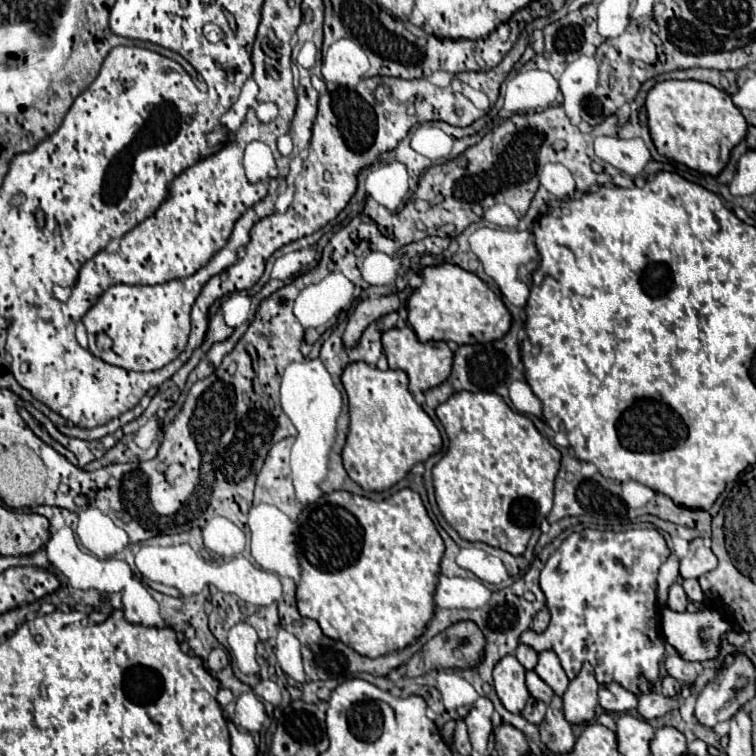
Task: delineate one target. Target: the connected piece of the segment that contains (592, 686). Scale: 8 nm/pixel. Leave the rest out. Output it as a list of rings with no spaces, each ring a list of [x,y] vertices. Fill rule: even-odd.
[[[583,663],[579,675],[569,683],[567,691],[563,693],[563,709],[565,719],[569,723],[585,723],[595,717],[595,707],[599,703],[597,697],[599,683],[593,673],[591,663]]]

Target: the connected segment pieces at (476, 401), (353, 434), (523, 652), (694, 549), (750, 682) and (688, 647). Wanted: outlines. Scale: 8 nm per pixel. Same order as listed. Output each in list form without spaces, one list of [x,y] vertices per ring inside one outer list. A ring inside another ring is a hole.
[[[459,391],[455,395],[451,395],[445,403],[441,403],[437,409],[435,409],[441,425],[445,427],[445,433],[449,437],[449,449],[447,453],[441,457],[441,461],[433,467],[433,487],[435,487],[435,497],[437,497],[437,505],[445,517],[445,521],[461,535],[461,539],[467,539],[467,541],[483,541],[491,547],[499,547],[503,551],[509,551],[511,555],[523,555],[525,553],[525,547],[527,547],[527,541],[533,533],[535,527],[539,527],[539,523],[547,517],[547,513],[551,511],[551,505],[553,505],[553,483],[555,483],[555,475],[559,471],[559,461],[561,461],[561,453],[545,439],[541,437],[541,433],[535,429],[533,421],[527,419],[525,415],[521,413],[515,413],[505,401],[501,395],[497,393],[485,393],[485,391],[479,391],[479,393],[471,393],[471,391]]]
[[[355,361],[345,367],[341,383],[349,397],[349,433],[343,447],[343,465],[349,477],[365,491],[393,487],[415,463],[441,449],[441,433],[423,407],[415,403],[403,371],[381,371],[375,365]]]
[[[519,645],[515,657],[519,659],[519,663],[521,663],[525,669],[533,669],[533,667],[537,665],[537,651],[531,649],[531,647],[527,647],[527,645]]]
[[[701,537],[693,539],[689,545],[689,553],[681,559],[681,577],[697,579],[715,567],[717,567],[717,557],[711,551],[711,547]]]
[[[731,655],[725,657],[725,669],[719,671],[717,679],[707,683],[705,689],[697,695],[695,703],[695,717],[705,727],[715,727],[721,721],[731,719],[739,707],[743,707],[747,701],[751,701],[755,695],[755,667],[745,655]]]
[[[665,607],[661,613],[661,629],[663,629],[665,641],[671,647],[675,647],[675,651],[683,659],[705,663],[705,661],[713,661],[719,657],[721,643],[727,635],[727,619],[725,619],[723,611],[717,607],[703,607],[695,613],[689,613],[689,611],[677,613],[677,611],[671,611]]]

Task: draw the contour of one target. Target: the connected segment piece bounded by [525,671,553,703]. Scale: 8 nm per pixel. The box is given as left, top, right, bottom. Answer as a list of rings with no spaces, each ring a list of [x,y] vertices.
[[[527,671],[525,677],[527,677],[527,689],[529,689],[529,693],[531,693],[535,699],[539,699],[539,701],[549,703],[551,697],[553,697],[551,687],[549,687],[545,681],[541,681],[535,671]]]

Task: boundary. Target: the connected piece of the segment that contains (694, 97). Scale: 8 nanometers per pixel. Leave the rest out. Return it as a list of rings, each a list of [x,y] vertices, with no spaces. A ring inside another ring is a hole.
[[[659,81],[647,95],[647,119],[653,145],[659,155],[687,165],[699,173],[719,175],[729,161],[731,149],[743,139],[747,123],[731,97],[703,81]]]

